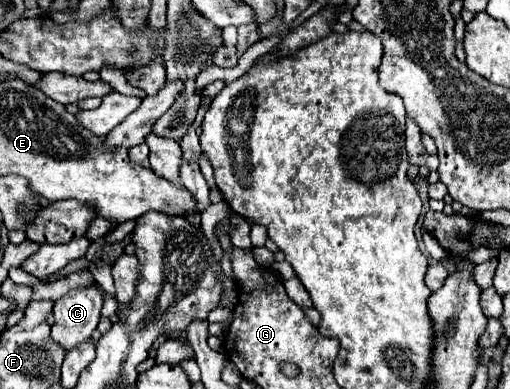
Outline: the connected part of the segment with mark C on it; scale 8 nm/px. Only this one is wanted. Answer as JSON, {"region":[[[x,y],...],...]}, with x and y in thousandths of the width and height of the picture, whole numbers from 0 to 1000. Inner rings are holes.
{"region":[[[180,728],[173,738],[149,738],[106,774],[102,805],[110,825],[102,835],[102,871],[129,902],[176,871],[196,820],[200,758],[200,738]]]}

